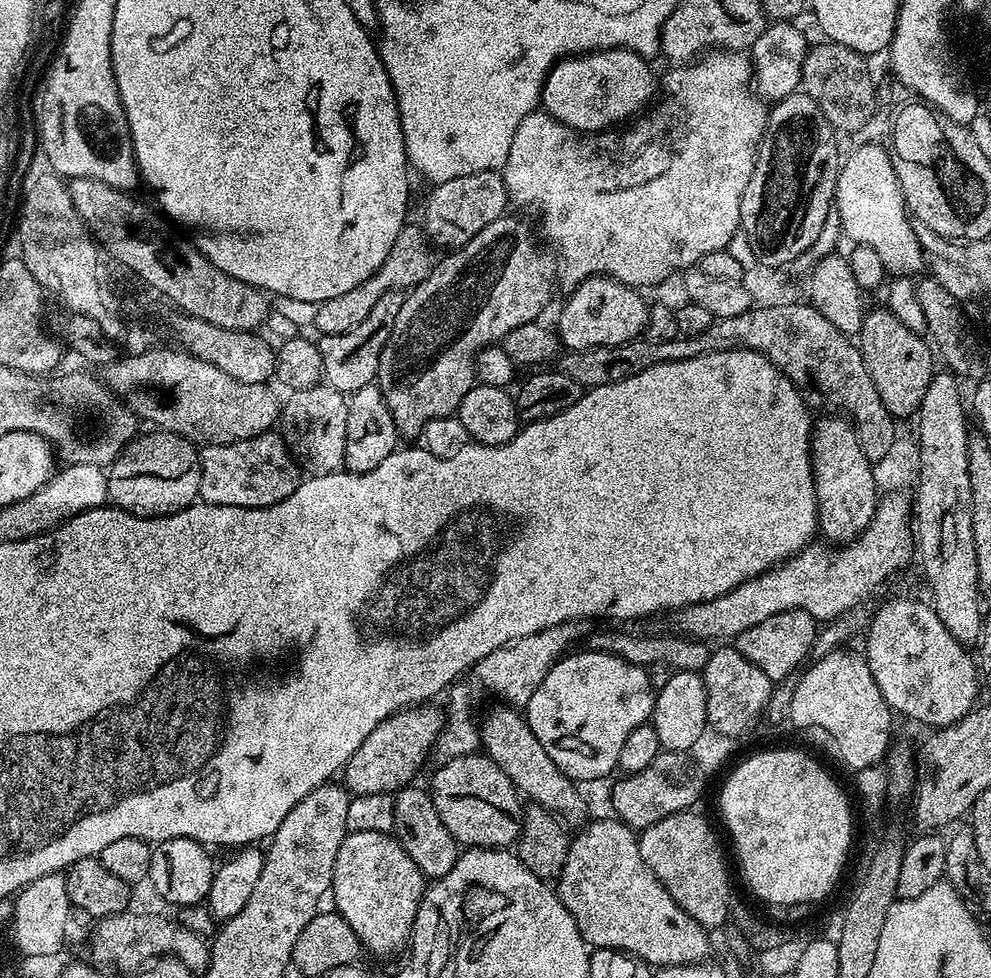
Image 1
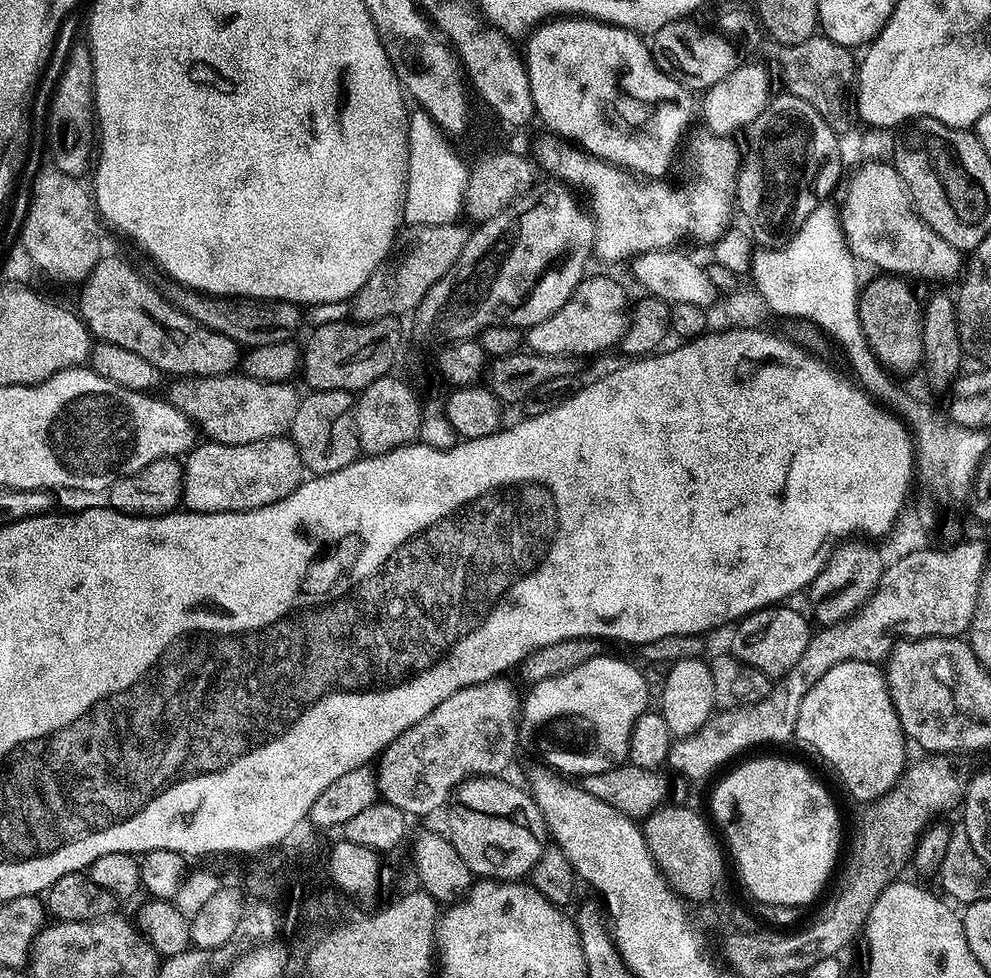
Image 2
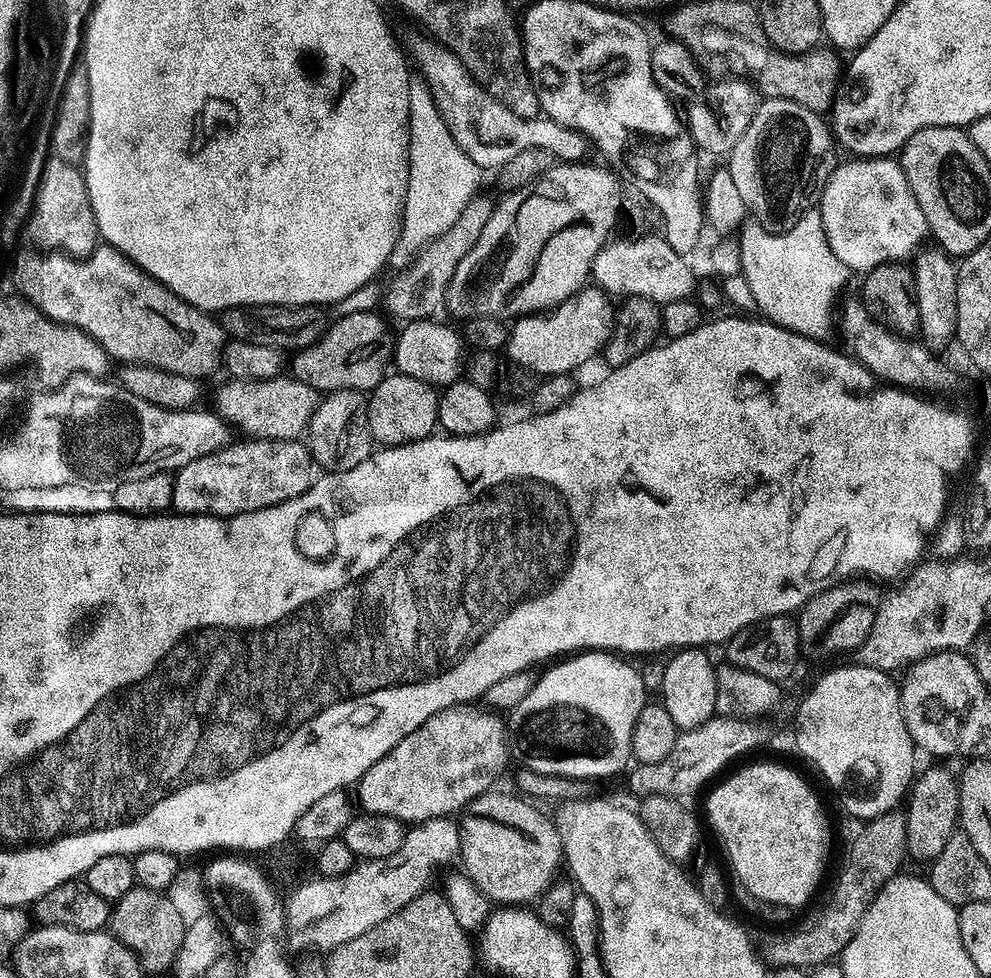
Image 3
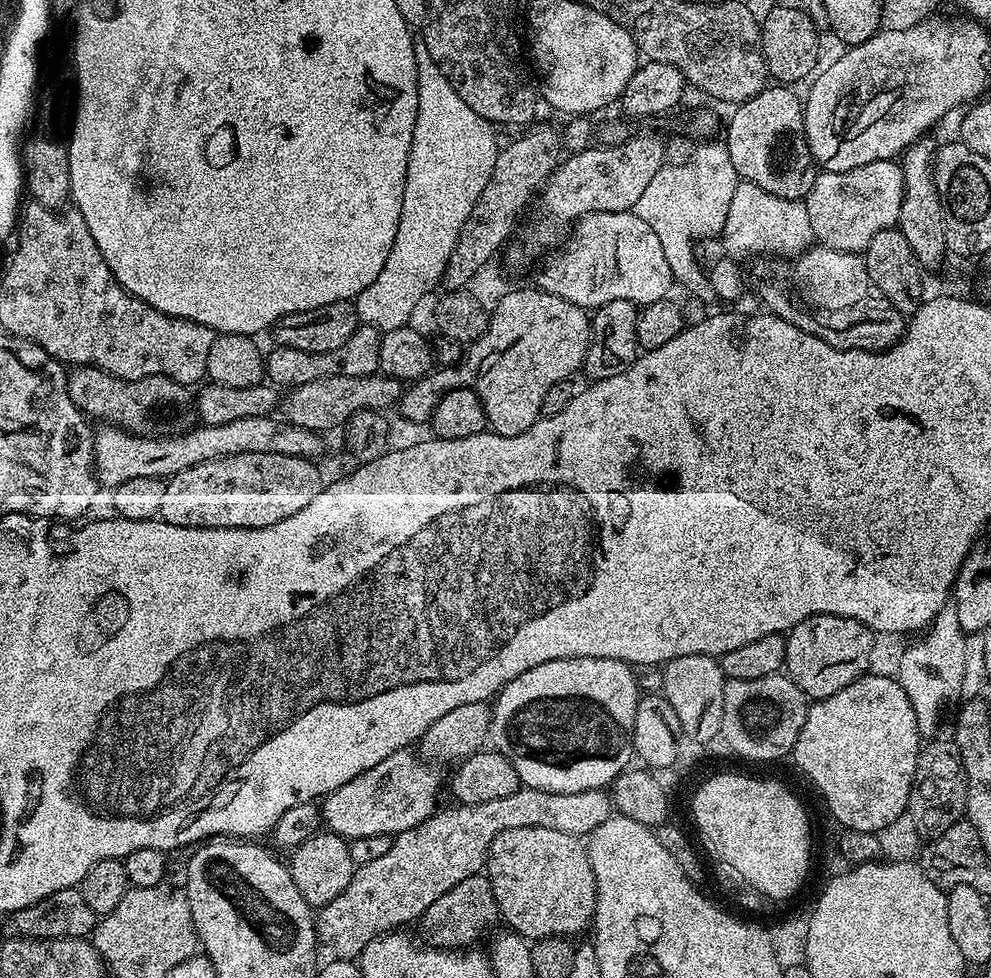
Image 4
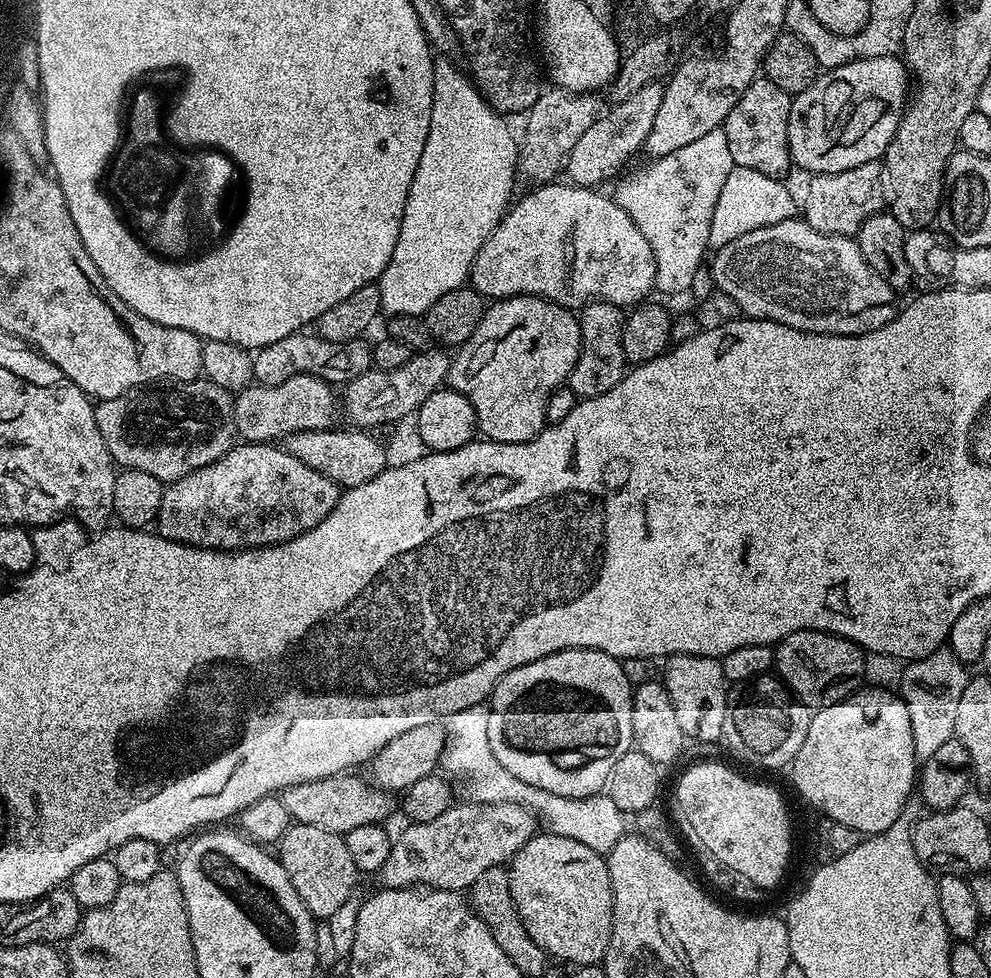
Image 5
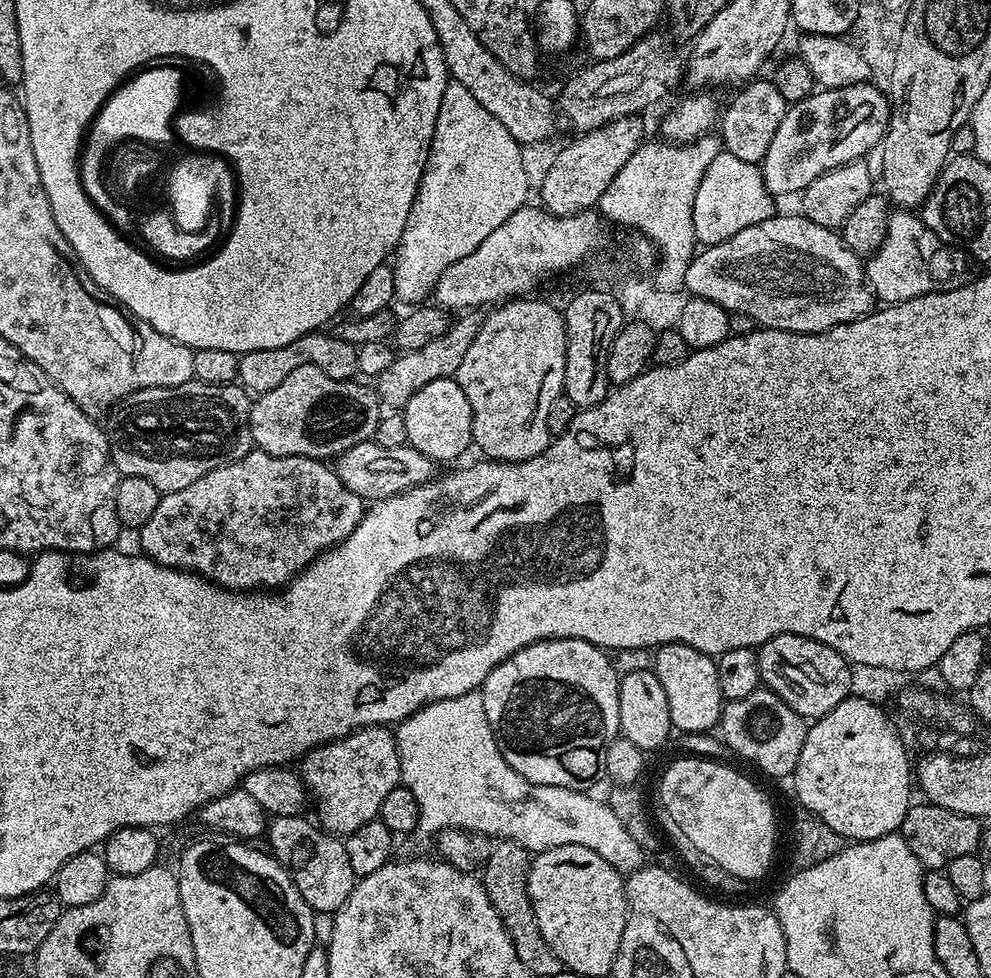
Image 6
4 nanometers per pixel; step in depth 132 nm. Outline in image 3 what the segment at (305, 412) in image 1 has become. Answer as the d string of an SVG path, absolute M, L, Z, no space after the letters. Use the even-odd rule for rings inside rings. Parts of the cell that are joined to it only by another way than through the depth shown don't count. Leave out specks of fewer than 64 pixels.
M338 390L327 393L326 399L316 410L316 416L308 424L306 433L308 450L313 461L320 464L325 473L345 472L358 462L366 462L374 451L374 441L368 417L368 396L354 390Z

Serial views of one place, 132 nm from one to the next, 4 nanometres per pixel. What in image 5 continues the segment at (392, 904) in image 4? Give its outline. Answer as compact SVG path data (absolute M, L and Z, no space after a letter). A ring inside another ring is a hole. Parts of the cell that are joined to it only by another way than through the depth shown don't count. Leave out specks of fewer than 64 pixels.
M475 802L457 803L447 808L438 818L421 824L409 823L408 829L401 836L397 835L392 841L390 858L380 868L379 882L385 888L415 888L423 886L425 889L441 888L447 892L463 893L471 889L478 878L482 878L482 870L499 868L507 865L530 838L537 835L538 820L531 812L527 812L517 804L478 804Z

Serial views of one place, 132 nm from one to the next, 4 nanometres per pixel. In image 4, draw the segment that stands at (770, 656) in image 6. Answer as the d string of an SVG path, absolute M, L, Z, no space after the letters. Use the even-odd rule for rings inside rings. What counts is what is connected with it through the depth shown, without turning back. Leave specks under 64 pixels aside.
M838 614L811 616L786 633L783 671L809 701L825 700L868 672L870 648L874 645L875 636L872 629L854 618L842 618Z

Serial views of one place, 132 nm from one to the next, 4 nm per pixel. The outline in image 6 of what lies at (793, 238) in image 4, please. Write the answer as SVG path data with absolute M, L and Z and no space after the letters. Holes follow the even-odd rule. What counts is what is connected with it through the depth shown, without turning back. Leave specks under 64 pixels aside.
M721 150L711 162L699 184L694 202L694 226L697 241L704 246L729 240L736 233L772 217L774 197L765 184L763 171Z

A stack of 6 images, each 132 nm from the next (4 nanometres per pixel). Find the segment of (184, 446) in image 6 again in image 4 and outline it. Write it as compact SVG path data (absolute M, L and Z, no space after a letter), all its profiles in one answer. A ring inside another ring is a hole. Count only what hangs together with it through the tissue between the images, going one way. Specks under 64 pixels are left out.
M76 366L67 373L68 393L85 417L97 416L108 424L117 424L136 436L151 437L179 408L189 407L189 389L165 376L147 376L123 380L95 366Z

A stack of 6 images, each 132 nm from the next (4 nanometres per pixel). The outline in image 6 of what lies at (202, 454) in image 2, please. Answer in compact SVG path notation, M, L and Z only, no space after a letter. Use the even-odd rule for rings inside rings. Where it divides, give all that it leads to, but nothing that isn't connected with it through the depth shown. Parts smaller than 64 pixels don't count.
M253 450L247 452L240 460L230 460L227 464L202 474L202 478L198 478L198 482L190 482L190 486L186 486L186 490L163 493L158 502L158 510L154 510L150 522L146 522L138 529L138 536L140 536L139 551L151 560L157 560L160 564L167 564L170 568L191 570L196 575L204 577L205 580L220 585L221 588L276 590L287 585L292 577L299 576L316 557L327 552L329 548L335 548L337 544L341 544L356 529L358 522L362 522L365 511L365 501L361 500L358 494L351 492L325 461L311 460L309 456L271 456L268 452Z

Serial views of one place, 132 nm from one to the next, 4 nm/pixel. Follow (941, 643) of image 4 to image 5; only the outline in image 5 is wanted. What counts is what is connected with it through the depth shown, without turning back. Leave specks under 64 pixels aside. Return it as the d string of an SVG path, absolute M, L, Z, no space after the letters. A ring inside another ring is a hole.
M946 648L913 660L903 669L900 697L910 713L915 754L919 761L928 760L944 742L955 737L955 711L970 679L966 672L967 667Z

